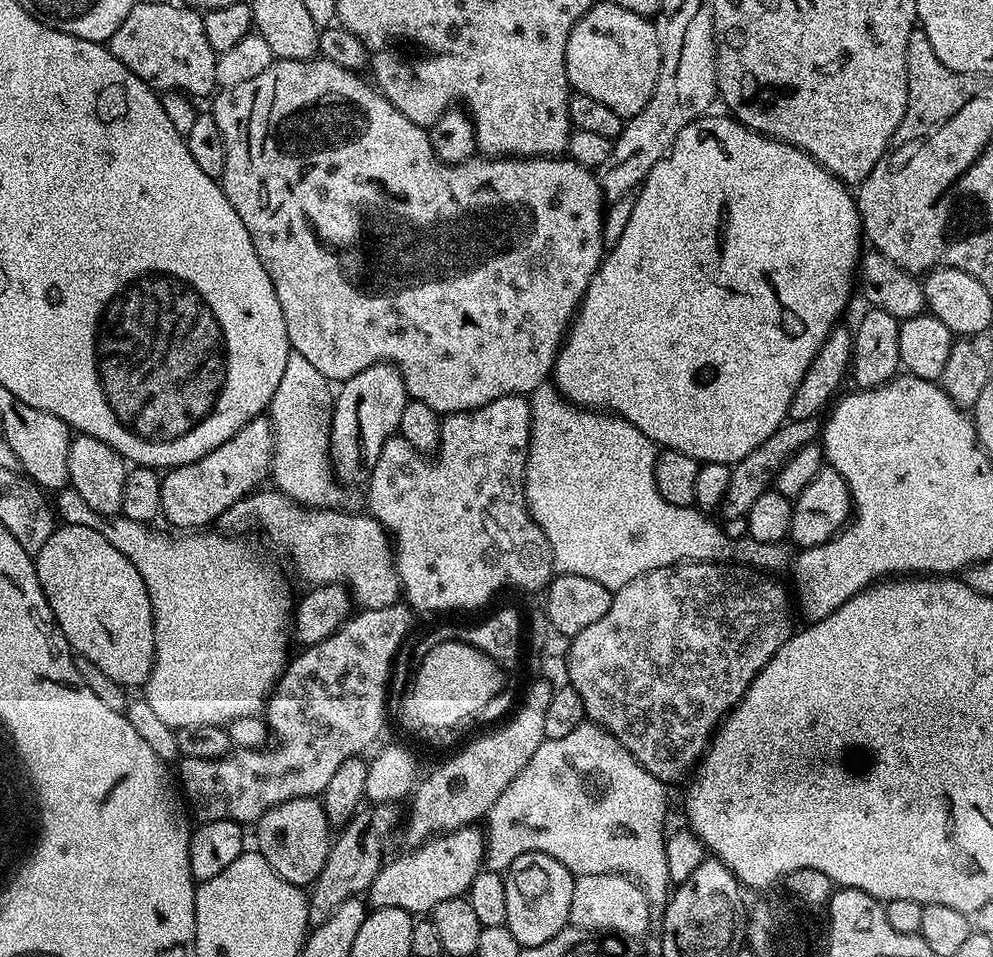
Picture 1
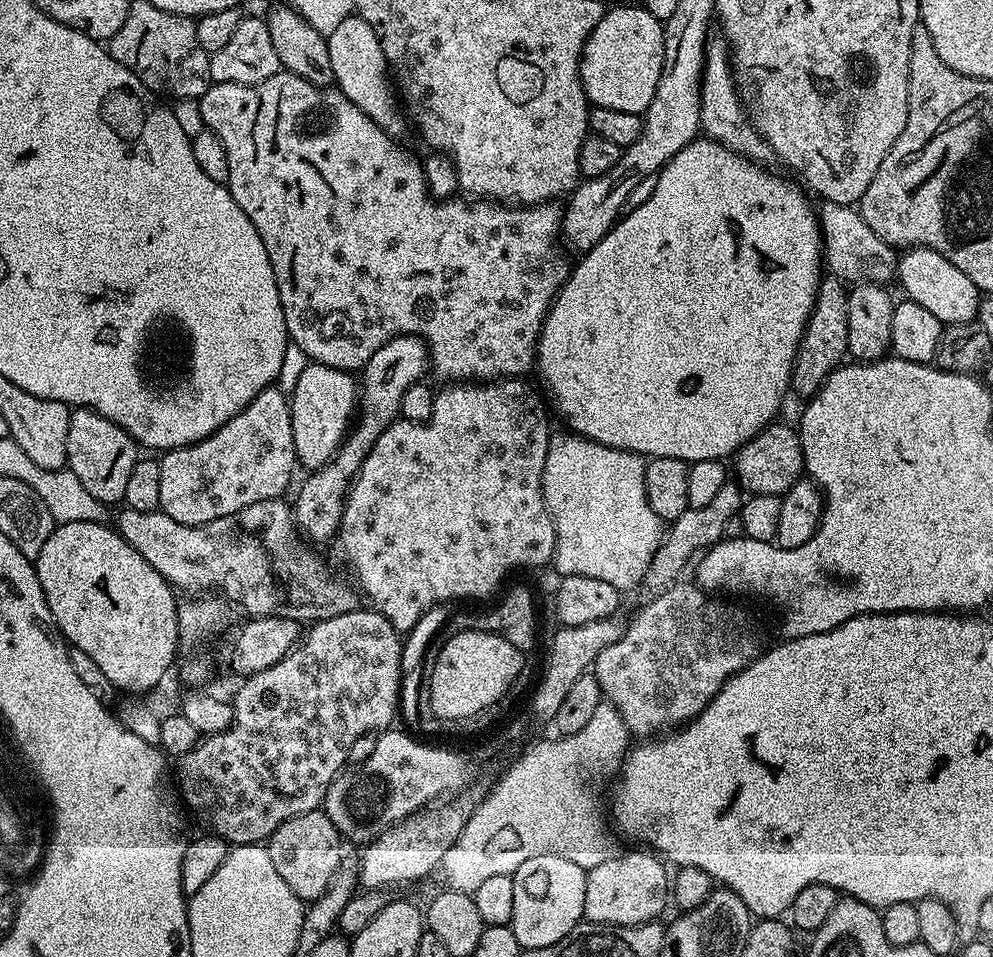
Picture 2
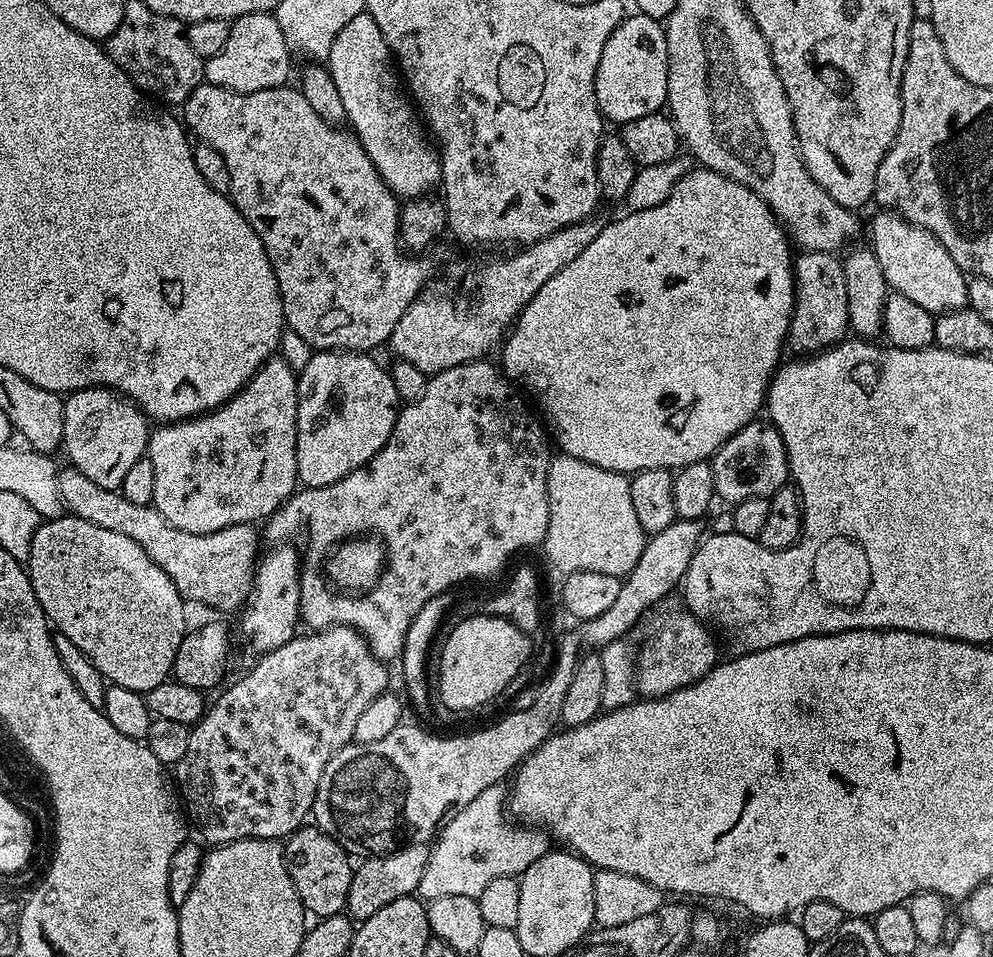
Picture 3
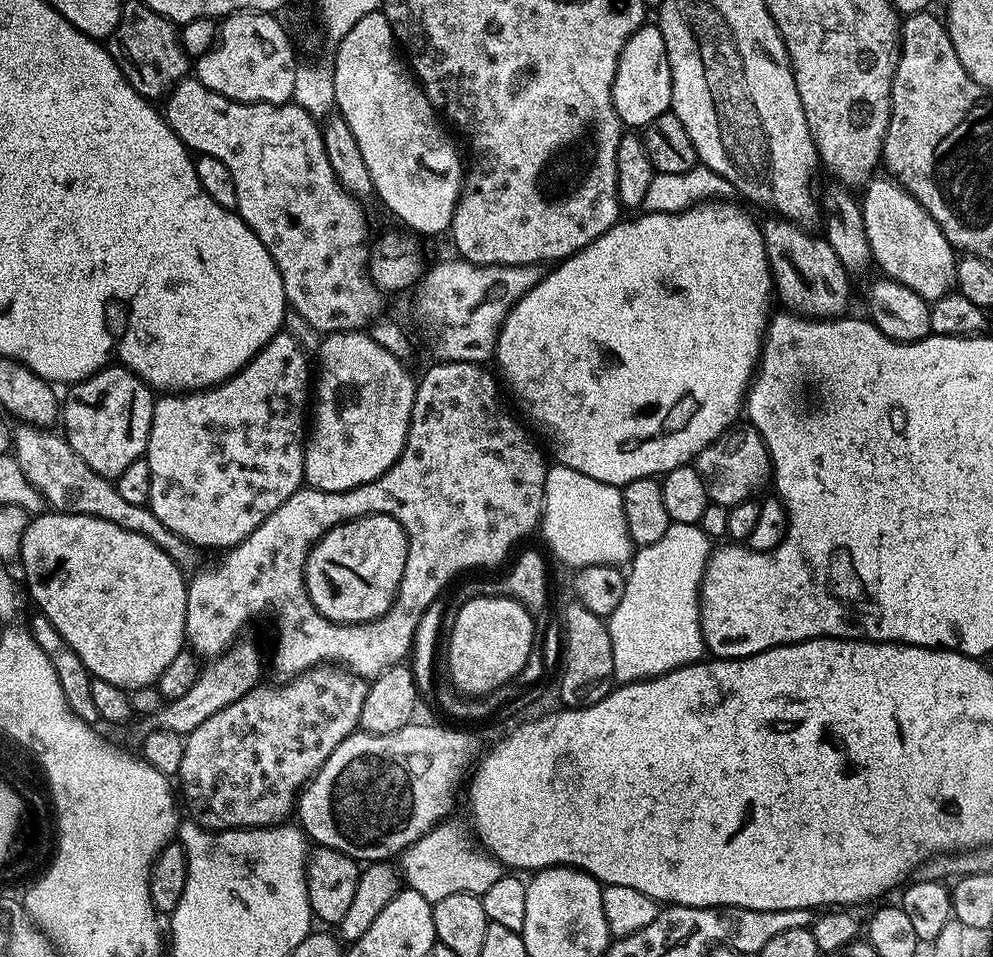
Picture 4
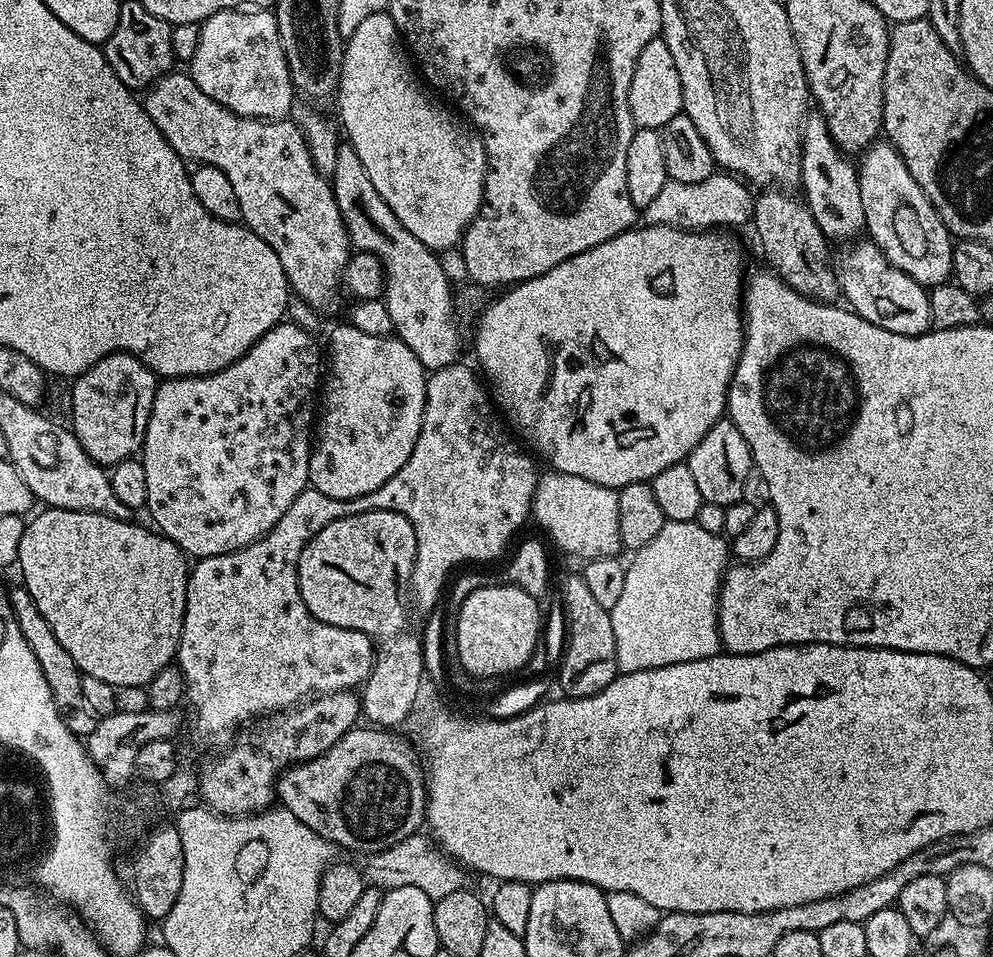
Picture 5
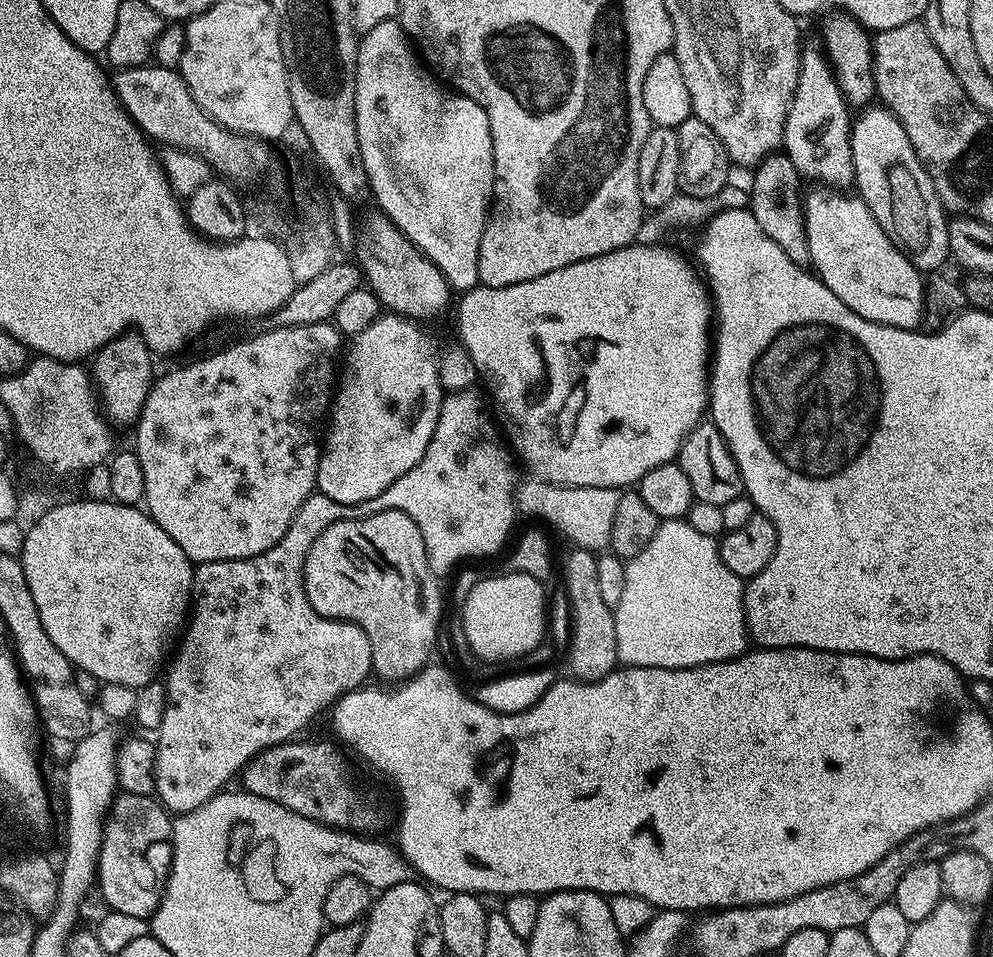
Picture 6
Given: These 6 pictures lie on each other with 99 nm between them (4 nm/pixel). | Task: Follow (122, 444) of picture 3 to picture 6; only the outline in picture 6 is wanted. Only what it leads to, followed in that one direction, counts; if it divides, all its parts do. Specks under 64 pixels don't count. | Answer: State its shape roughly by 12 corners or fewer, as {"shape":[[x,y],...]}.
{"shape":[[129,330],[96,351],[90,375],[117,429],[135,425],[153,352]]}

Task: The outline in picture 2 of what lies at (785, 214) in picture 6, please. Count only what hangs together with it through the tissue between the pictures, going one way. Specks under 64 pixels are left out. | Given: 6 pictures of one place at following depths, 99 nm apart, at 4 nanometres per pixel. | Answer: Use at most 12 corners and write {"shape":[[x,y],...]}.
{"shape":[[821,279],[793,393],[810,398],[848,356],[849,289]]}

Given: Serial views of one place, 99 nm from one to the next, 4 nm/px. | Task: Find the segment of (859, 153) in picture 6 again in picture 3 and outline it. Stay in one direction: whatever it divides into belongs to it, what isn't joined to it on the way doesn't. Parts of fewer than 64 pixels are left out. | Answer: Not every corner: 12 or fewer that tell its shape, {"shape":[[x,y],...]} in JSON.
{"shape":[[894,212],[870,247],[889,289],[933,314],[968,307],[968,280],[934,234]]}

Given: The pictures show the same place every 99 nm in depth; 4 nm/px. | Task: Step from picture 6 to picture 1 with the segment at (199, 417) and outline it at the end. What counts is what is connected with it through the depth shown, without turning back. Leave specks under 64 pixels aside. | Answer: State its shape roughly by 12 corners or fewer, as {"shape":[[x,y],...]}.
{"shape":[[252,420],[162,476],[163,519],[204,530],[269,479],[272,421]]}

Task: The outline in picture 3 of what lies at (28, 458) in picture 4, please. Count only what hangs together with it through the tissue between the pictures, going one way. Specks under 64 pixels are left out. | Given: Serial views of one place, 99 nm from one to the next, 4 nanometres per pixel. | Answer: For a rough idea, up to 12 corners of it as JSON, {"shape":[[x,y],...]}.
{"shape":[[60,472],[71,515],[138,542],[185,602],[252,595],[256,524],[186,534],[154,506]]}

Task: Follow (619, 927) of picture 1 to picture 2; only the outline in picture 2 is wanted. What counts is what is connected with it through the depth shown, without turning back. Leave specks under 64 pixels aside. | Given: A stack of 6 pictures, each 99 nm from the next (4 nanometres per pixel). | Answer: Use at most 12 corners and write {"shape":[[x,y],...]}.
{"shape":[[651,851],[587,869],[591,923],[635,928],[669,906],[670,872]]}

